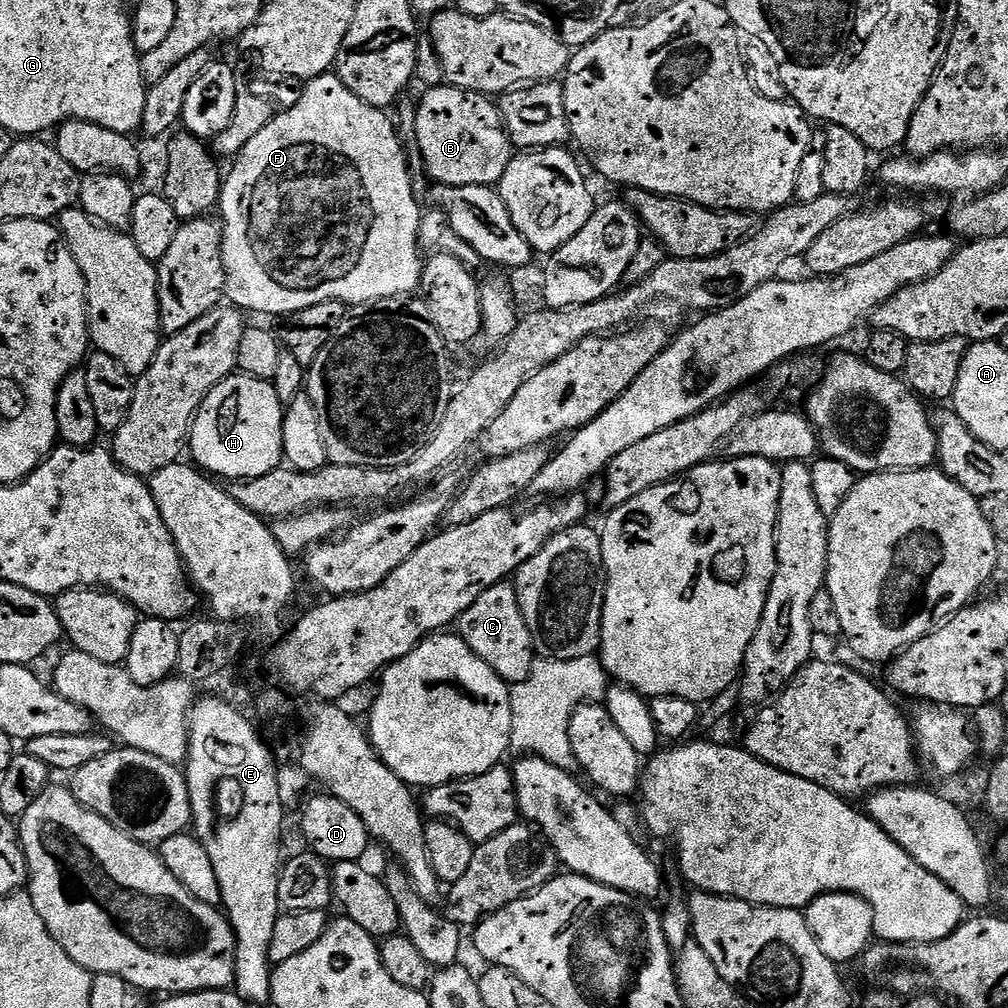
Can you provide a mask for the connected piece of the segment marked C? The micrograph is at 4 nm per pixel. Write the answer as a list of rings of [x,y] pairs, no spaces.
[[[501,582],[490,586],[460,616],[458,634],[470,646],[494,674],[498,674],[505,684],[511,686],[522,682],[532,672],[532,666],[538,657],[532,648],[530,626],[526,626],[526,618],[522,618],[522,610],[518,606],[518,594],[511,583]]]

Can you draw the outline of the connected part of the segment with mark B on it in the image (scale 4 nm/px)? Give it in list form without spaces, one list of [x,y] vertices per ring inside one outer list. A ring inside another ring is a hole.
[[[441,86],[423,94],[416,106],[414,141],[433,181],[450,186],[499,185],[514,155],[499,107],[489,97],[464,88]]]

